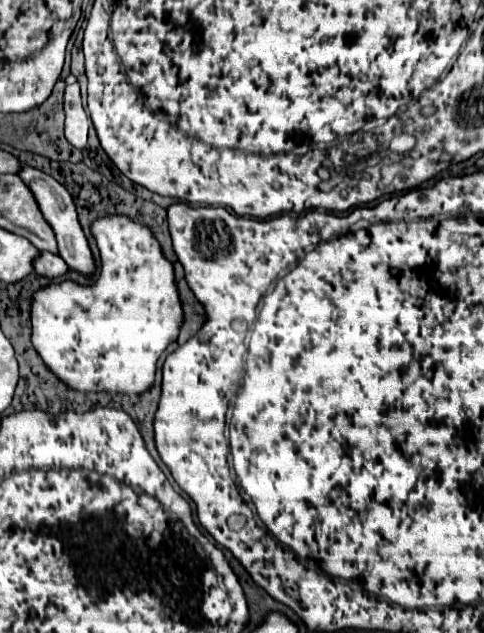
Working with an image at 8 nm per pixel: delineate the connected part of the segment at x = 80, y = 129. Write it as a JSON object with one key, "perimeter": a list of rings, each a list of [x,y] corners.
{"perimeter":[[[78,83],[66,87],[64,111],[66,111],[66,139],[76,149],[84,149],[88,129],[90,129],[90,119],[88,119],[84,107],[82,107],[82,97],[80,97],[80,85]]]}

